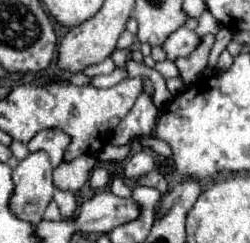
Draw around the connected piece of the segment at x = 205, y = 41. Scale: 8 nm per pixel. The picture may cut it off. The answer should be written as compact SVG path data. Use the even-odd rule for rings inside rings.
M204 35L204 37L200 37L200 45L188 57L178 57L174 61L178 65L178 69L180 69L180 77L182 77L182 81L186 85L196 83L200 73L206 69L212 43L214 43L214 35Z

